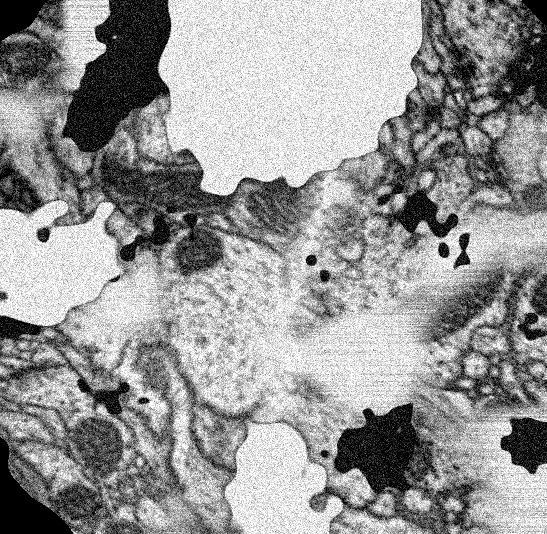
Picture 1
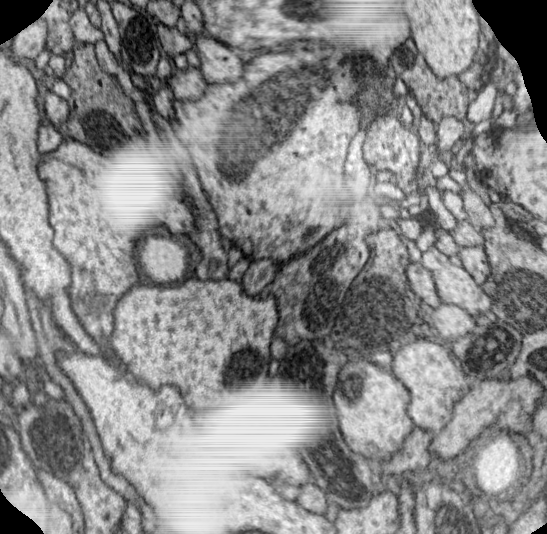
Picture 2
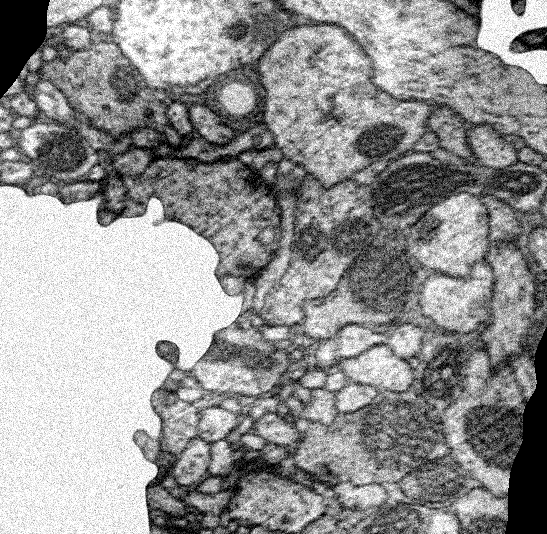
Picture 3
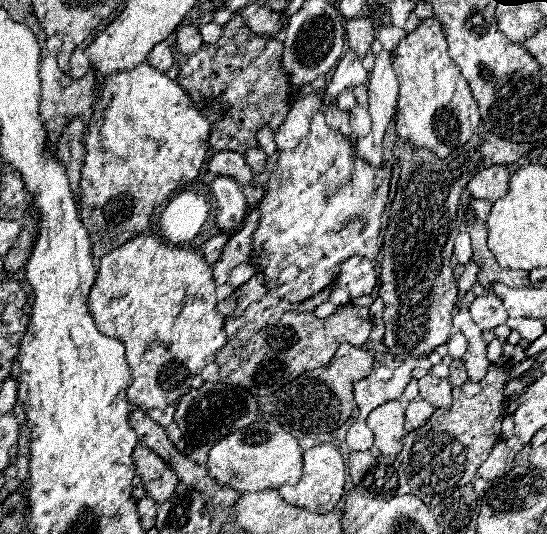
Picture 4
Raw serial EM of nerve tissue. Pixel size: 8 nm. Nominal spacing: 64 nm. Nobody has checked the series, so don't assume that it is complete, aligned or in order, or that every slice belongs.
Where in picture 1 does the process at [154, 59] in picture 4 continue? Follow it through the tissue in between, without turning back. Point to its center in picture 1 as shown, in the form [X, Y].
[385, 505]

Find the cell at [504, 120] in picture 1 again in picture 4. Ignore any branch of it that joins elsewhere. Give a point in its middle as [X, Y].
[487, 312]

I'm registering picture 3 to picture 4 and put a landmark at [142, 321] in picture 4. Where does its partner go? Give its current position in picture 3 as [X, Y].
[337, 93]

